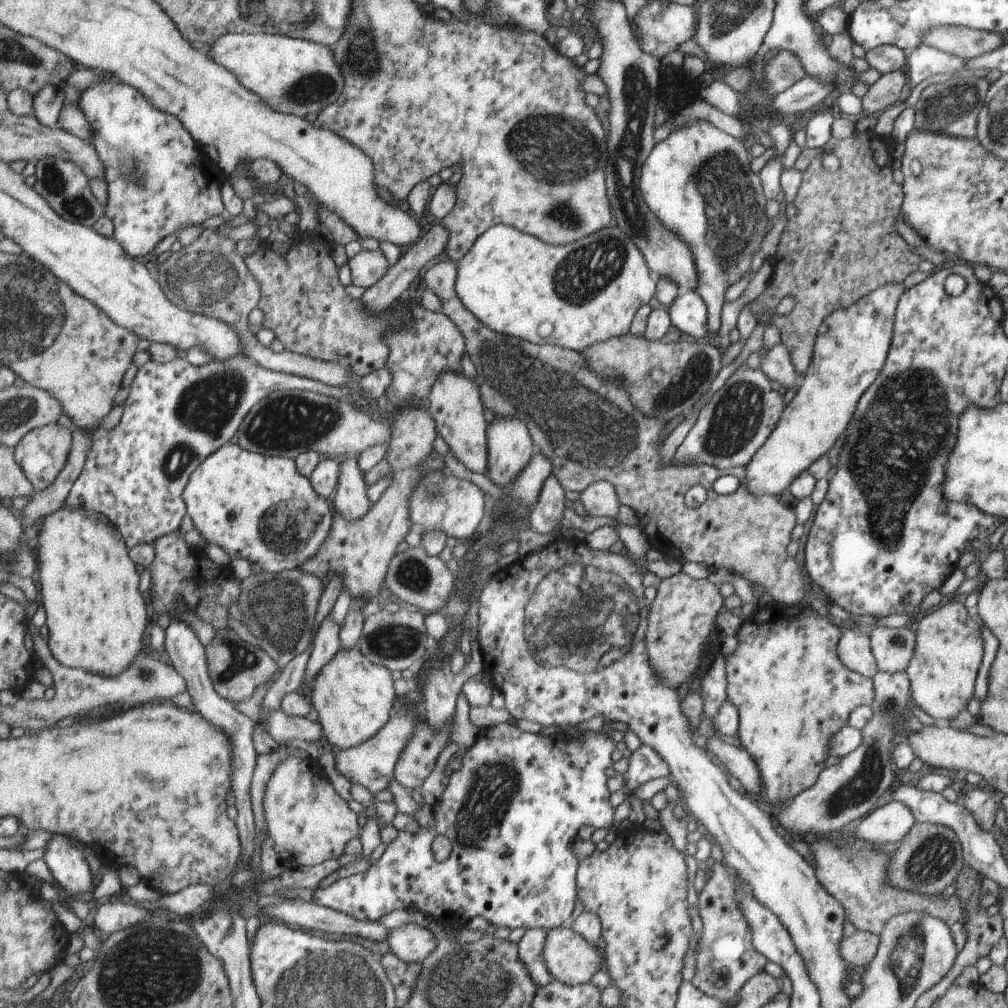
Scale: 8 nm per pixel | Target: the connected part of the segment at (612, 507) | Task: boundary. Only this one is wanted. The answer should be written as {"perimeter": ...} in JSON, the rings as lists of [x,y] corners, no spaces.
{"perimeter":[[[594,482],[587,486],[581,494],[579,500],[583,510],[588,516],[610,516],[615,518],[617,508],[620,505],[616,492],[611,482]]]}

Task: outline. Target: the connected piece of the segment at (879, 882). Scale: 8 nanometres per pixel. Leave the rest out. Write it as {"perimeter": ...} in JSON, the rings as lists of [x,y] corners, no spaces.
{"perimeter":[[[818,839],[807,844],[811,851],[815,865],[815,874],[825,889],[842,902],[846,909],[847,920],[857,931],[881,934],[886,922],[894,916],[909,913],[924,913],[943,921],[951,926],[957,921],[962,912],[961,902],[951,894],[943,898],[941,893],[937,895],[924,895],[923,893],[900,889],[888,885],[886,870],[891,858],[891,853],[883,852],[875,843],[865,843],[855,840],[851,846],[838,846],[825,839]]]}

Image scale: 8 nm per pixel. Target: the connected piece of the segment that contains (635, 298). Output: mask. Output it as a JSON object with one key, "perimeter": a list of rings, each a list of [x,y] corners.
{"perimeter":[[[499,223],[481,234],[466,256],[457,262],[454,289],[463,306],[492,331],[538,345],[582,351],[595,343],[626,335],[635,311],[653,296],[655,282],[647,274],[642,251],[633,244],[614,224],[579,242],[549,246],[515,227]]]}

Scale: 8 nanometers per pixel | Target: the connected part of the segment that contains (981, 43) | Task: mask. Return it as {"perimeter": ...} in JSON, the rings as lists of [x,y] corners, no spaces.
{"perimeter":[[[935,27],[927,30],[921,44],[944,53],[969,60],[990,53],[1003,44],[1001,33],[985,32],[969,27]]]}

